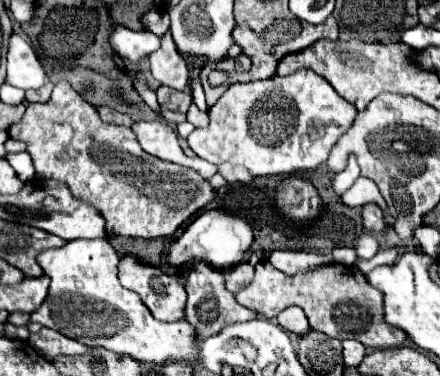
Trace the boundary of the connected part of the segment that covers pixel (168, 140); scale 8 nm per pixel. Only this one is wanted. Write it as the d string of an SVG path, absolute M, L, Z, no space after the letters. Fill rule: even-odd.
M138 121L138 123L132 123L130 129L136 133L136 139L146 153L150 153L158 159L170 161L170 163L194 167L204 179L210 179L216 173L216 167L210 165L208 161L204 161L200 157L190 159L188 155L184 155L184 151L178 147L178 135L174 133L174 129L168 123L164 123L164 121Z

